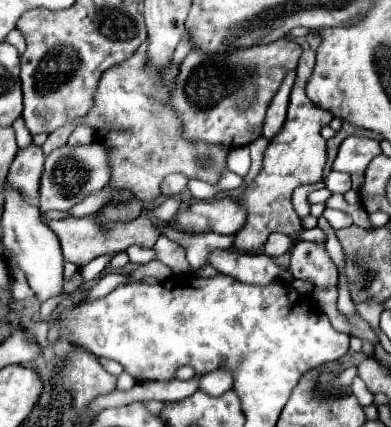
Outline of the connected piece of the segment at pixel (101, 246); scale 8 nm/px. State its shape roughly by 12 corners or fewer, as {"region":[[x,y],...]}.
{"region":[[95,215],[47,225],[77,267],[129,245],[153,247],[151,219],[101,229]]}

